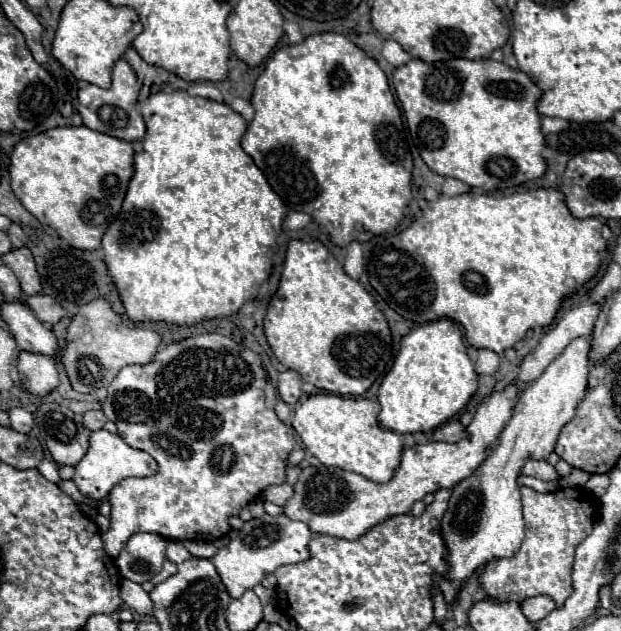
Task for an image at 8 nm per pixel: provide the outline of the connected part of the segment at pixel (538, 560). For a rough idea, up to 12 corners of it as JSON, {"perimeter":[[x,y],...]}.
{"perimeter":[[522,488],[520,550],[481,570],[490,598],[572,594],[598,500]]}

